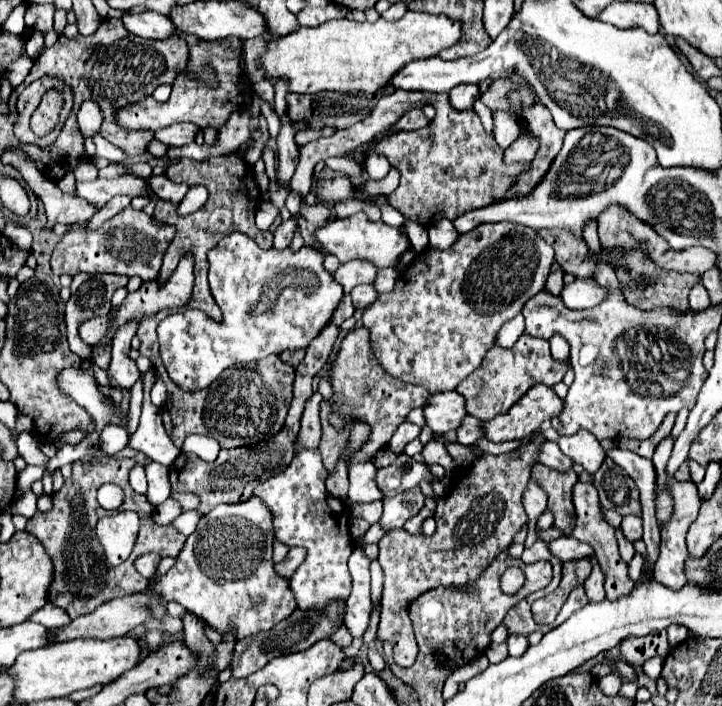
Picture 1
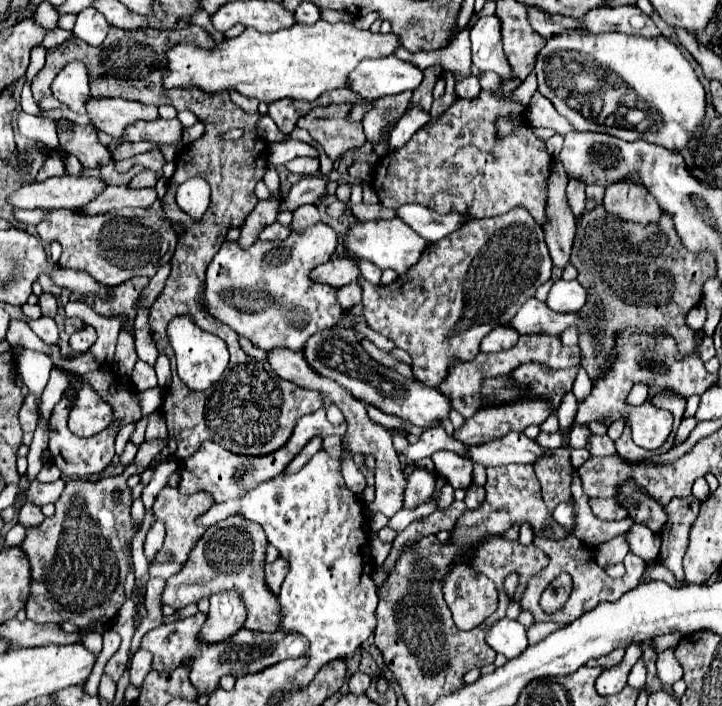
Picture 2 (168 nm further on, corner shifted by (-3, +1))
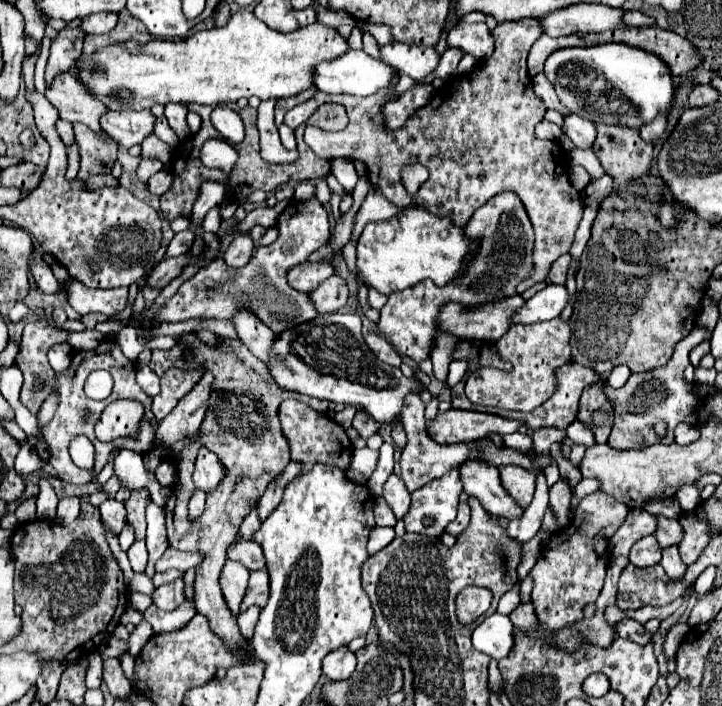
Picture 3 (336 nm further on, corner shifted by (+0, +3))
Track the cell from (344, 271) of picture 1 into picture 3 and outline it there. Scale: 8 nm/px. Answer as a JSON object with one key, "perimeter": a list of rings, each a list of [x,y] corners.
{"perimeter":[[[303,262],[303,264],[293,266],[287,272],[287,282],[297,292],[307,292],[307,290],[315,290],[315,286],[319,286],[319,282],[327,280],[331,274],[333,274],[333,266],[331,264]]]}

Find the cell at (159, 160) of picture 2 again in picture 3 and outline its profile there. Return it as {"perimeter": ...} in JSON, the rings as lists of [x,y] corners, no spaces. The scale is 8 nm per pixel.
{"perimeter":[[[149,134],[147,140],[141,142],[141,148],[143,148],[143,152],[141,152],[143,158],[157,158],[165,166],[169,166],[171,156],[173,156],[173,148],[169,144],[165,144],[163,140],[159,140],[155,134]]]}

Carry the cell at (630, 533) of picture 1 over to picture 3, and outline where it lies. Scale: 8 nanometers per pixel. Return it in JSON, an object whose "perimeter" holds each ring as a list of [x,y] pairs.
{"perimeter":[[[647,536],[641,538],[639,542],[635,542],[635,546],[629,552],[629,562],[637,568],[649,568],[659,564],[661,560],[661,546],[657,544],[655,536]]]}

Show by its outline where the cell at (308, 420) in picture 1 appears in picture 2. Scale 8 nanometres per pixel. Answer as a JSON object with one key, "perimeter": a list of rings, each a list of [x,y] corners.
{"perimeter":[[[314,436],[302,450],[300,450],[300,454],[288,464],[288,468],[286,468],[286,472],[298,472],[318,450],[322,448],[322,438],[320,436]]]}

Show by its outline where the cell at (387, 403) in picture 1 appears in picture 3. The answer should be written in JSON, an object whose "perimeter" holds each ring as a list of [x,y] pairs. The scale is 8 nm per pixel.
{"perimeter":[[[367,334],[365,336],[365,342],[367,346],[371,348],[371,352],[379,358],[379,360],[385,360],[385,362],[395,362],[395,366],[399,368],[401,366],[401,356],[395,352],[395,348],[379,334]]]}

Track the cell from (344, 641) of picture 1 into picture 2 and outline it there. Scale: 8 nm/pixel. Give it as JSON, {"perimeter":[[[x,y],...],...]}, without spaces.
{"perimeter":[[[320,450],[302,470],[294,474],[282,472],[274,480],[266,480],[252,488],[242,500],[230,500],[224,504],[214,504],[210,510],[206,510],[202,516],[196,518],[196,524],[200,528],[208,528],[216,524],[218,520],[224,520],[226,516],[232,516],[234,512],[246,516],[248,520],[254,520],[262,524],[268,542],[278,548],[280,556],[290,562],[290,572],[282,584],[280,590],[280,604],[282,604],[282,626],[284,632],[300,632],[310,640],[310,664],[298,672],[294,684],[306,686],[312,680],[314,670],[318,670],[322,664],[326,664],[332,658],[346,658],[350,656],[360,644],[374,632],[376,626],[376,604],[378,604],[378,592],[370,578],[372,574],[372,558],[370,558],[370,546],[366,540],[366,508],[364,502],[352,494],[344,478],[340,474],[338,460],[332,460],[324,450]]]}

